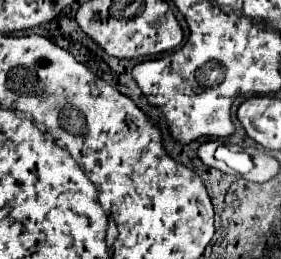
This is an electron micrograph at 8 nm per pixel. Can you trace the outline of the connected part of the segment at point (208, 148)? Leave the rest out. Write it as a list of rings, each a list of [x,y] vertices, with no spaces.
[[[211,140],[211,142],[203,142],[201,146],[199,146],[199,150],[197,150],[197,156],[201,158],[201,162],[203,164],[207,164],[207,166],[213,166],[213,168],[217,168],[217,160],[215,160],[215,150],[217,150],[217,140]]]

